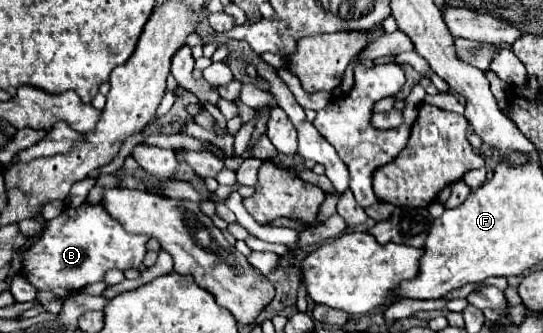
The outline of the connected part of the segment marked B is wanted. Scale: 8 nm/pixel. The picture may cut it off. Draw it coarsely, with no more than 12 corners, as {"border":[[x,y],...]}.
{"border":[[65,206],[21,274],[59,298],[141,268],[147,236]]}

